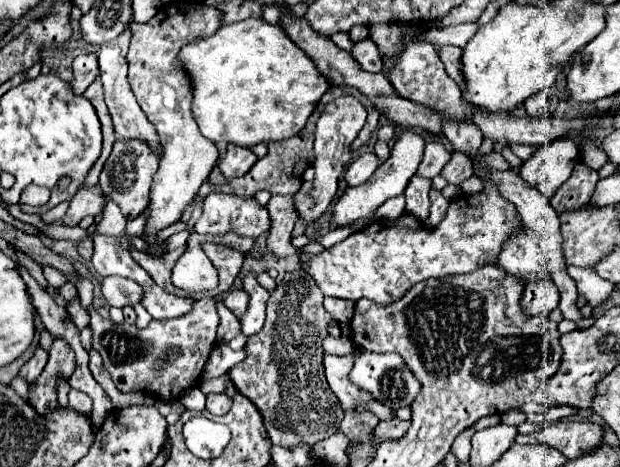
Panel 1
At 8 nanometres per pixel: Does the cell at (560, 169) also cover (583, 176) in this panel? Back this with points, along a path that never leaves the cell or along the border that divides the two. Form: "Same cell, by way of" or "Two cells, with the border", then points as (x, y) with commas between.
Two cells, with the border (551, 201), (553, 196), (559, 191), (559, 188), (562, 188), (562, 185), (571, 177), (575, 166), (582, 161)

